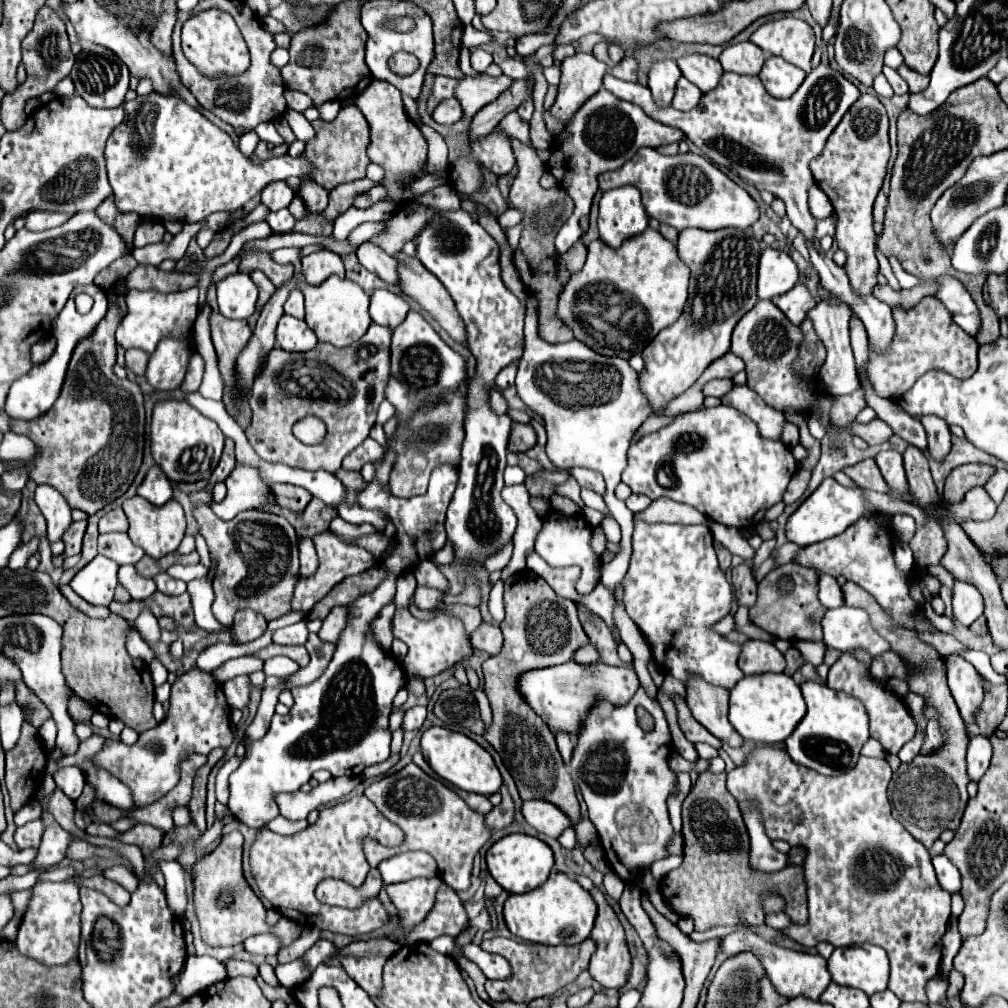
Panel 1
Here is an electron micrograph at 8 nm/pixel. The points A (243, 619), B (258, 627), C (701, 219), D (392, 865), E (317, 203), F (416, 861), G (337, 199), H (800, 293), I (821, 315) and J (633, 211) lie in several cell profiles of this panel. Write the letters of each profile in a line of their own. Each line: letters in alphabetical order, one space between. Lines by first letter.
A B
C
D F
E
G
H
I
J

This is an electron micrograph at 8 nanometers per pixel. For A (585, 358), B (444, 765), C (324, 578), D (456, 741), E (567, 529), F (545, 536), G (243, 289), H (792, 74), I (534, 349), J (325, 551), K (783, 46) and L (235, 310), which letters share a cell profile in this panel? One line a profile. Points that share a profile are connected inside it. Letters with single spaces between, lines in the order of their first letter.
A I
B D
C J
E F
G L
H
K

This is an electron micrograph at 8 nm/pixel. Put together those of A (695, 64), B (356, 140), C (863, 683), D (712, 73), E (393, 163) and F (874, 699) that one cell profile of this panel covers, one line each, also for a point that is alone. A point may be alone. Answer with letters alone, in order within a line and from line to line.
A D
B
C F
E

